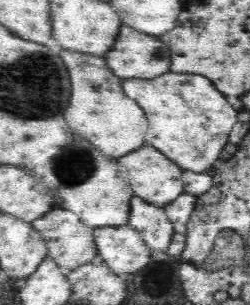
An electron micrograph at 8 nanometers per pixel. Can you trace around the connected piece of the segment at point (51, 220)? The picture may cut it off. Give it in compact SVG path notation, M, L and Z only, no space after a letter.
M51 209L47 215L32 220L30 224L44 239L47 257L65 271L98 260L95 243L91 243L91 229L83 225L75 213Z

